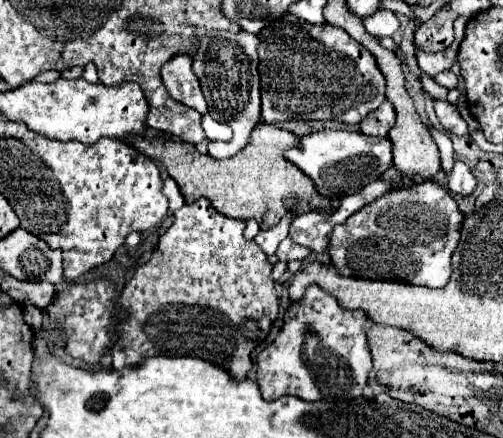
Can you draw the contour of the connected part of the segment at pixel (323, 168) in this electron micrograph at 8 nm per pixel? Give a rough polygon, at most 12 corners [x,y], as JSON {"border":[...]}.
{"border":[[320,129],[284,153],[342,199],[392,165],[386,137]]}

